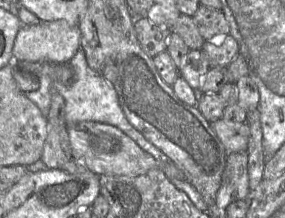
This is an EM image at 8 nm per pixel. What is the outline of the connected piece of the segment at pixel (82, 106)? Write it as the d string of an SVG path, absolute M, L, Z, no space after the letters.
M80 47L68 65L74 72L73 83L69 86L52 82L48 76L38 76L39 88L37 91L24 93L41 111L44 117L48 117L51 105L51 95L58 92L65 101L65 122L66 126L75 125L80 122L97 122L114 126L131 138L142 150L152 155L160 163L168 162L165 154L151 144L144 136L137 131L126 119L119 104L114 85L109 83L102 73L92 70L86 60L85 53Z

